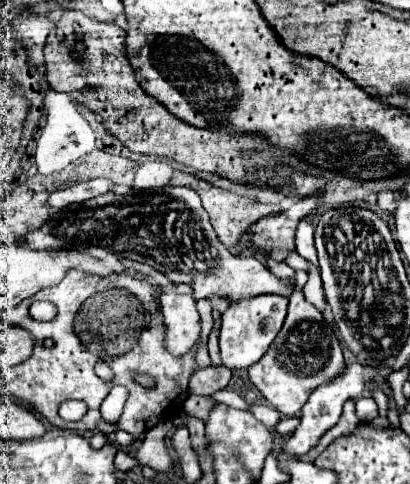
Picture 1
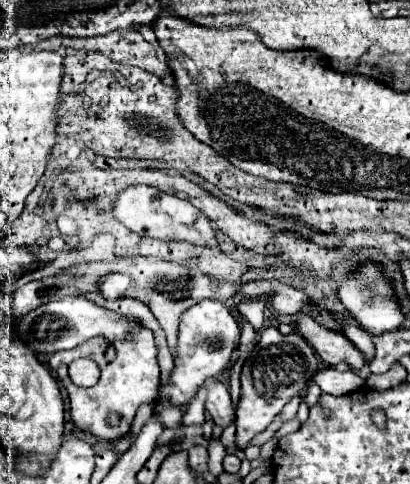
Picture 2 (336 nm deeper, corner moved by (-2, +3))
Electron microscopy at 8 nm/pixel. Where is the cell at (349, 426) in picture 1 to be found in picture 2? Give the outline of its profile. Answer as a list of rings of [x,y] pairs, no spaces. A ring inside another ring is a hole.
[[[304,313],[294,321],[294,329],[308,339],[308,343],[328,365],[338,365],[344,361],[352,371],[358,371],[366,363],[360,349],[354,347],[342,333],[332,333],[322,325],[316,325],[316,321],[312,321],[312,317],[304,317]]]

